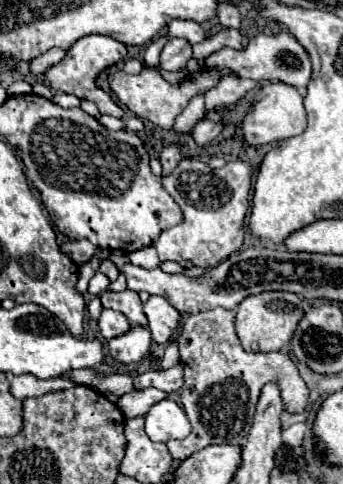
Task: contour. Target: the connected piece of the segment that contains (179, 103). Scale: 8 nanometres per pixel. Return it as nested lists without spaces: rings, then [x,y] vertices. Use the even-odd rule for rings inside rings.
[[[144,67],[142,73],[138,73],[138,75],[128,75],[128,73],[124,73],[124,71],[120,71],[120,73],[116,73],[116,75],[110,75],[110,77],[108,77],[108,85],[110,85],[112,93],[118,97],[118,101],[120,101],[126,109],[130,109],[130,111],[136,113],[138,117],[142,117],[142,119],[146,119],[146,121],[150,121],[150,123],[154,123],[154,125],[158,125],[158,127],[162,127],[162,129],[170,129],[170,127],[174,125],[174,119],[176,119],[176,117],[182,113],[182,109],[188,105],[190,97],[194,97],[196,93],[206,93],[208,89],[212,89],[212,87],[220,81],[220,77],[224,77],[224,75],[228,75],[228,73],[232,73],[232,71],[210,73],[208,69],[204,69],[202,73],[190,75],[182,85],[174,87],[174,85],[166,83],[166,81],[160,77],[158,71]]]

